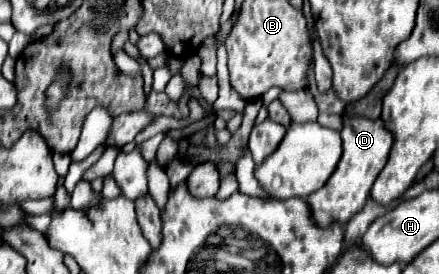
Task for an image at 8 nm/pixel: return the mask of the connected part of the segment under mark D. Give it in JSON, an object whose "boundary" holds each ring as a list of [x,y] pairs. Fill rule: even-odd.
{"boundary":[[[356,114],[344,116],[342,142],[344,142],[344,152],[342,152],[336,172],[330,176],[330,180],[320,190],[308,196],[308,204],[320,226],[328,226],[332,220],[338,220],[340,224],[344,224],[366,204],[372,184],[382,172],[382,168],[386,166],[388,154],[394,144],[392,132],[384,126],[382,120],[368,120]]]}

